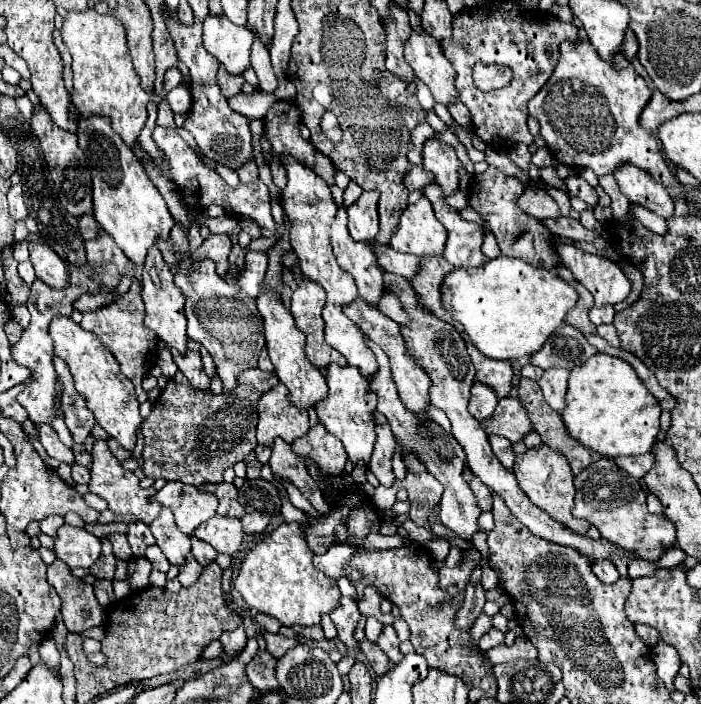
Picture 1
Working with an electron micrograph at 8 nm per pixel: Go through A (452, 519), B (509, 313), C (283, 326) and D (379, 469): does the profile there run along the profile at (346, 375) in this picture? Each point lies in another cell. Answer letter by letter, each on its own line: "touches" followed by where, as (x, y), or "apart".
A: touches (374, 391)
B: apart
C: touches (326, 385)
D: touches (375, 435)

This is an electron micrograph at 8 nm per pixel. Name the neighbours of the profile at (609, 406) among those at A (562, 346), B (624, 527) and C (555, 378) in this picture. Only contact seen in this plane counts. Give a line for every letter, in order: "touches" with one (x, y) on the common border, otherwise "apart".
A: touches (584, 362)
B: touches (604, 456)
C: touches (566, 392)

